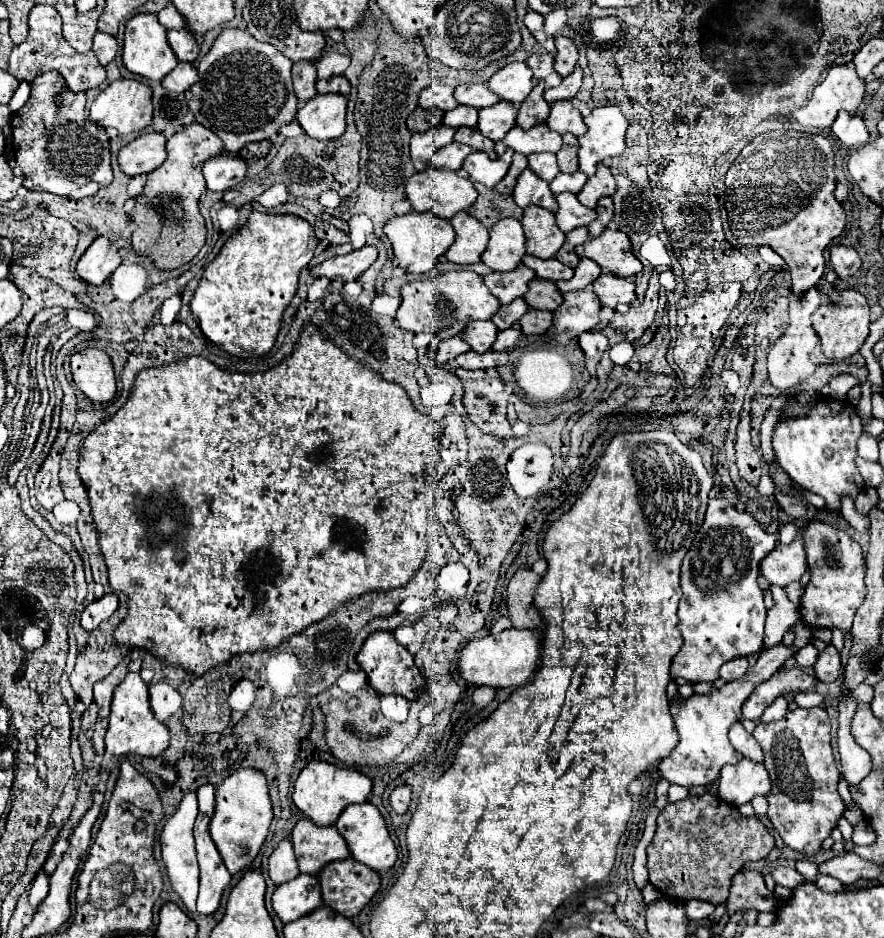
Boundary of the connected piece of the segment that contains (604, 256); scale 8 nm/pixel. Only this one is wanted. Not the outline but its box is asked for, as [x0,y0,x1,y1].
[577,228,641,276]

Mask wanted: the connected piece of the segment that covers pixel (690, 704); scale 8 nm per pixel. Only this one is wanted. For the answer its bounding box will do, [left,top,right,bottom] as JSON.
[659,644,795,788]

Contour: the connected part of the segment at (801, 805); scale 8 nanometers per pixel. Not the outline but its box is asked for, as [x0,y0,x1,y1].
[753,707,843,856]

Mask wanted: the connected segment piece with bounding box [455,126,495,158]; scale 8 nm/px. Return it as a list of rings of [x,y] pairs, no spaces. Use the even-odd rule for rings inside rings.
[[[461,126],[461,128],[457,130],[457,134],[455,134],[455,140],[457,140],[457,142],[461,142],[461,144],[471,146],[473,150],[487,152],[491,158],[495,156],[495,150],[493,150],[495,142],[493,142],[493,140],[489,140],[489,138],[485,138],[485,136],[483,136],[483,134],[481,134],[477,128]]]

